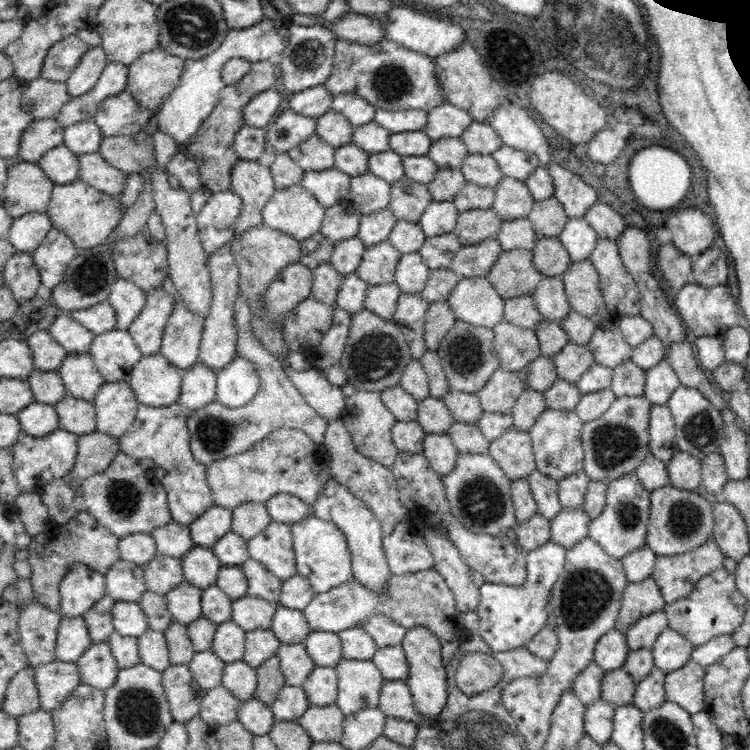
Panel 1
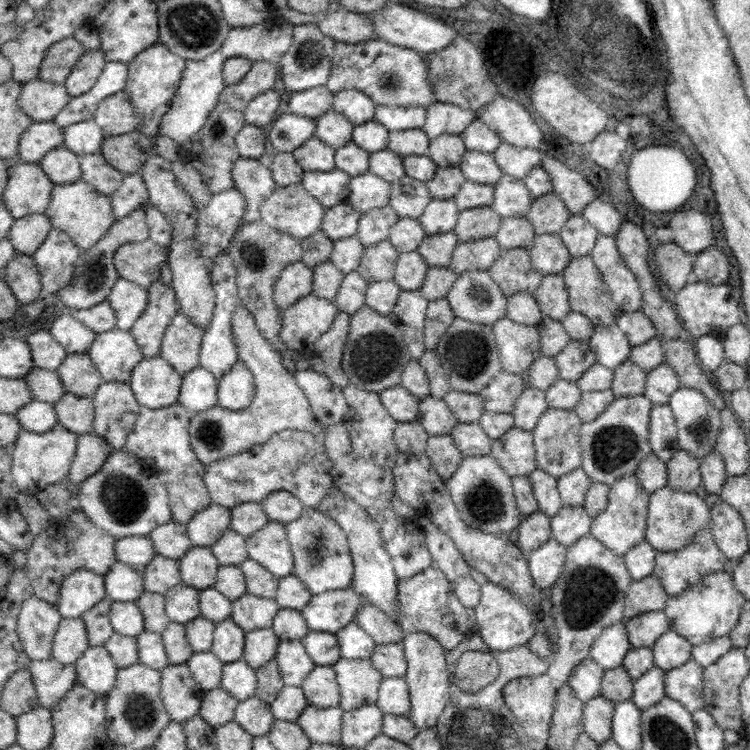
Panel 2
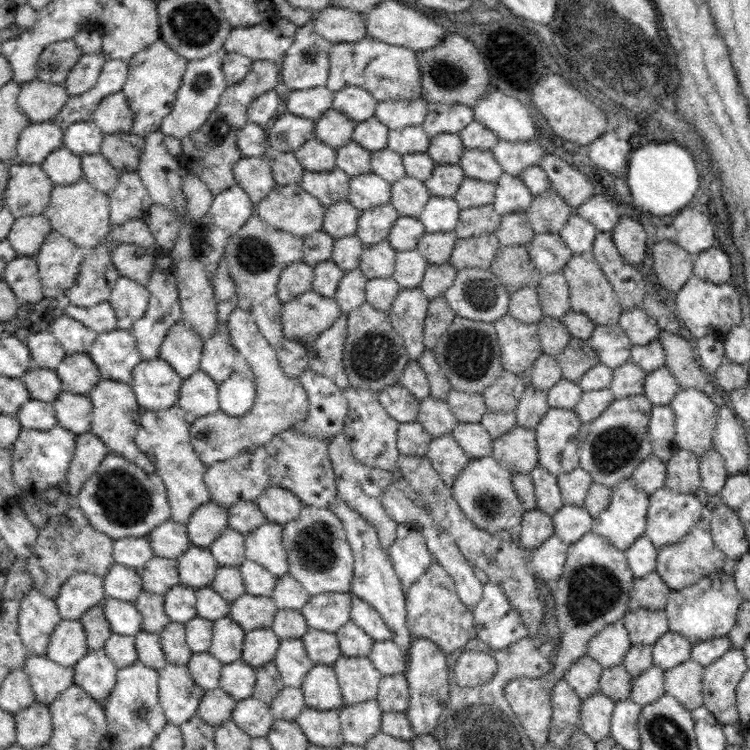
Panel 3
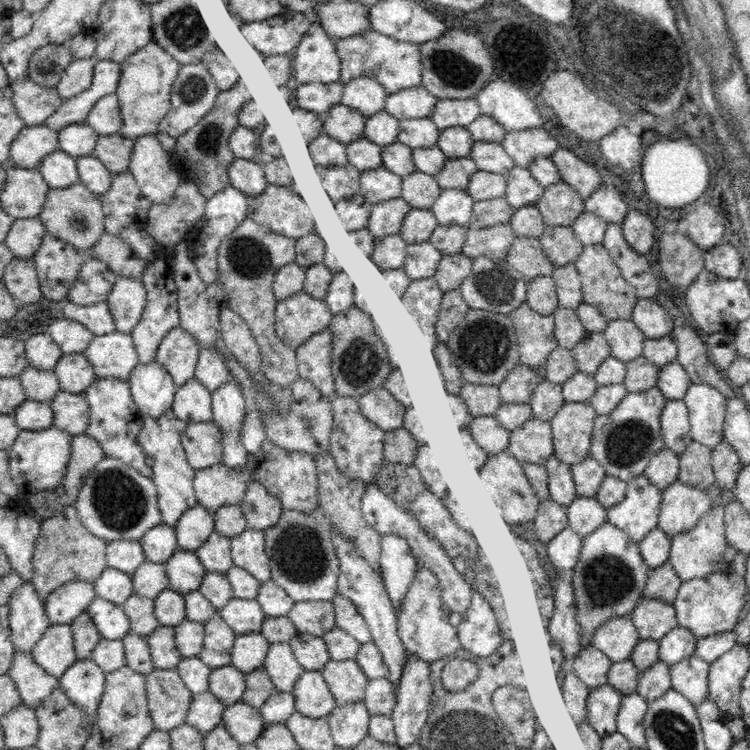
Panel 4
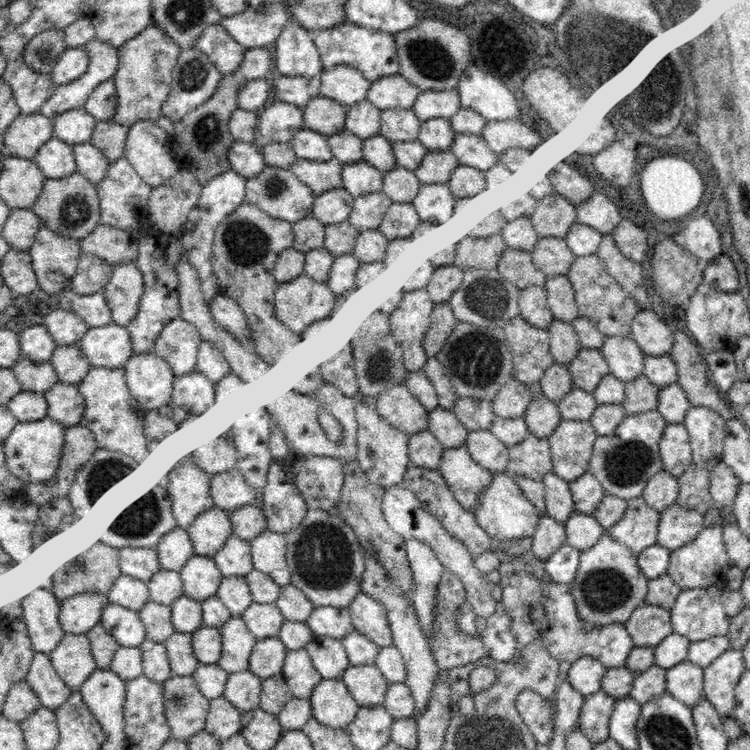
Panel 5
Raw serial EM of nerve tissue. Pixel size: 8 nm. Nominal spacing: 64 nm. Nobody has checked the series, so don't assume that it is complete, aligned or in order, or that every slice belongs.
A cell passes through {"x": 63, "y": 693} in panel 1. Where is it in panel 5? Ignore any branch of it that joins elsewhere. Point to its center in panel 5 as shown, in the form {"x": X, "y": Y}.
{"x": 53, "y": 692}

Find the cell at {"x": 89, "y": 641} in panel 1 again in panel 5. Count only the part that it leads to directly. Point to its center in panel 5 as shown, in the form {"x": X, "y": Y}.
{"x": 74, "y": 661}

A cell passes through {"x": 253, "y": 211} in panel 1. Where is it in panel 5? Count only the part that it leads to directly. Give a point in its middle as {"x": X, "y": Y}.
{"x": 246, "y": 159}

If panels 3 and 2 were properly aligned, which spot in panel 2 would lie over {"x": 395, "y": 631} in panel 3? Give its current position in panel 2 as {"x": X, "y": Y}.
{"x": 395, "y": 631}

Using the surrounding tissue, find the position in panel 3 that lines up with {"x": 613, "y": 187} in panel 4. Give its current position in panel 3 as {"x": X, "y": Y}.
{"x": 602, "y": 192}

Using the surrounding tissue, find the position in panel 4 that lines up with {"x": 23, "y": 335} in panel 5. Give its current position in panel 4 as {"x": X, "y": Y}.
{"x": 27, "y": 343}

